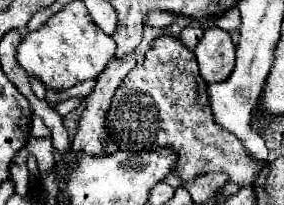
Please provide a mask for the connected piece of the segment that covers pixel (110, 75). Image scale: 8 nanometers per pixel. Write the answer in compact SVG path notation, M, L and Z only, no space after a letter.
M175 16L175 22L171 24L171 26L165 26L165 28L153 28L153 26L145 26L145 34L143 34L143 40L141 40L141 44L131 52L131 54L127 54L127 56L123 56L123 58L111 58L109 60L109 64L105 66L105 70L95 78L95 88L91 90L91 94L85 98L85 110L83 110L83 114L81 114L81 120L79 120L79 130L77 130L77 134L75 134L75 138L73 138L73 150L75 152L79 152L79 150L85 150L85 152L89 152L89 154L109 154L109 152L115 152L117 150L117 146L115 146L115 142L109 138L109 134L107 134L107 130L105 130L105 112L107 112L107 106L111 104L111 98L113 98L113 92L115 92L115 88L119 86L119 82L129 74L129 70L135 66L135 64L139 64L139 62L143 62L143 58L145 58L145 52L151 48L151 42L155 42L159 36L181 36L181 32L183 32L183 28L187 28L189 24L201 24L205 30L207 28L211 28L213 24L215 24L215 18L213 16L207 16L207 18L189 18L189 16Z

